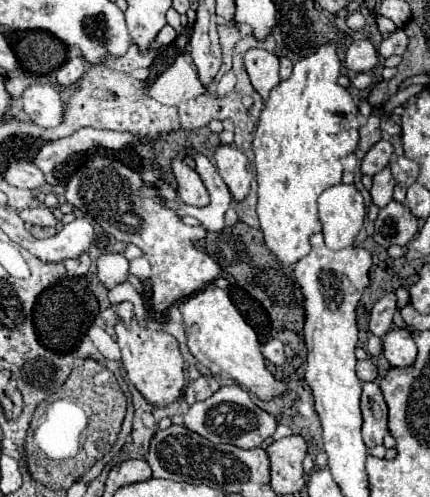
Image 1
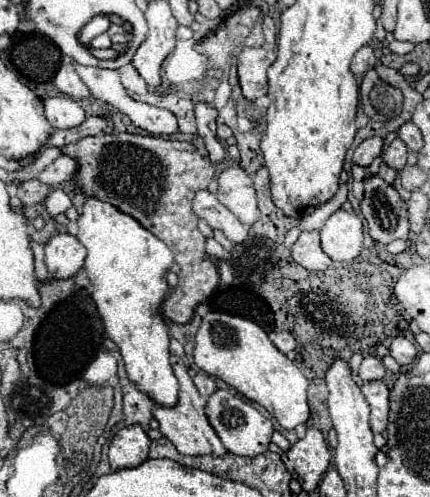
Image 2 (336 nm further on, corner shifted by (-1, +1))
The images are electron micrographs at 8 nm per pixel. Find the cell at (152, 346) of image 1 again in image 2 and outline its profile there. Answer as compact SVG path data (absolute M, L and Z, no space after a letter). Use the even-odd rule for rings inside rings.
M175 354L171 356L171 366L173 366L173 372L181 384L179 388L179 402L173 406L173 408L163 408L163 406L157 406L153 416L157 418L159 422L159 430L163 432L165 438L169 438L175 448L185 454L185 456L225 456L227 450L225 446L221 444L217 432L213 430L213 426L209 424L209 418L205 414L205 404L207 400L201 398L201 394L197 392L191 376L187 374L187 368L183 366L181 358L177 358Z

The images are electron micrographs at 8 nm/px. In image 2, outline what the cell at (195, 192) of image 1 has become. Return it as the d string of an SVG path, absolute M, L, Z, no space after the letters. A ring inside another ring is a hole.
M201 190L193 198L193 212L203 218L213 230L221 230L233 244L247 240L247 226L237 220L209 190Z

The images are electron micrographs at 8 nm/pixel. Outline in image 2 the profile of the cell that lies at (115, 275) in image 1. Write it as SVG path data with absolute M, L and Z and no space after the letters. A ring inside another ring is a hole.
M93 196L85 198L83 212L77 218L77 226L79 226L77 238L87 248L87 258L85 258L83 268L93 284L93 300L97 304L97 312L103 320L107 336L117 344L117 348L123 356L129 380L141 392L145 392L151 400L155 400L157 404L161 404L165 408L171 408L173 404L177 404L179 382L169 364L171 336L169 336L167 322L161 314L161 304L169 290L167 272L173 264L171 248L165 242L161 242L157 236L153 236L147 228L141 228L141 224L137 224L137 220L133 220L133 216L129 216L129 214L121 212L119 208L113 208L113 204L97 200Z

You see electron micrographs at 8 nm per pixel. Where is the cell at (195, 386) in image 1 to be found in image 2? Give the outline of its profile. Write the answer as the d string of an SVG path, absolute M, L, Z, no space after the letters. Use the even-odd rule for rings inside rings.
M197 372L197 376L193 378L193 382L195 382L195 386L197 386L197 390L199 390L199 394L203 398L209 398L217 390L215 380L209 374L205 374L205 372Z

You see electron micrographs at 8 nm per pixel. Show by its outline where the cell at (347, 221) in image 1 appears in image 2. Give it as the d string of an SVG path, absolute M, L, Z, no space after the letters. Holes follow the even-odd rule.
M337 210L321 228L321 248L335 262L351 262L363 246L363 222L355 212Z

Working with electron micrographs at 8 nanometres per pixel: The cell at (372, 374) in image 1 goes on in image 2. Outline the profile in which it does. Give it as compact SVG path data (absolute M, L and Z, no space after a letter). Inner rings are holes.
M365 356L365 360L361 362L359 368L359 376L369 382L369 380L381 380L385 376L385 366L381 362L381 358L377 356Z

